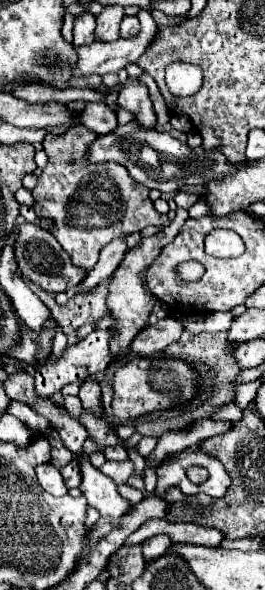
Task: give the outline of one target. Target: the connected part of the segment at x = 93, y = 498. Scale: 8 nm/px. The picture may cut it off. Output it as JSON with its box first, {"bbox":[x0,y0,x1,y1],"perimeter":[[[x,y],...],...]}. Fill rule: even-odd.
{"bbox":[79,457,131,517],"perimeter":[[[87,457],[79,459],[79,471],[81,471],[81,493],[87,499],[89,507],[95,507],[101,515],[109,517],[121,517],[131,507],[119,493],[117,485],[111,477],[103,475],[99,469],[95,469]]]}

